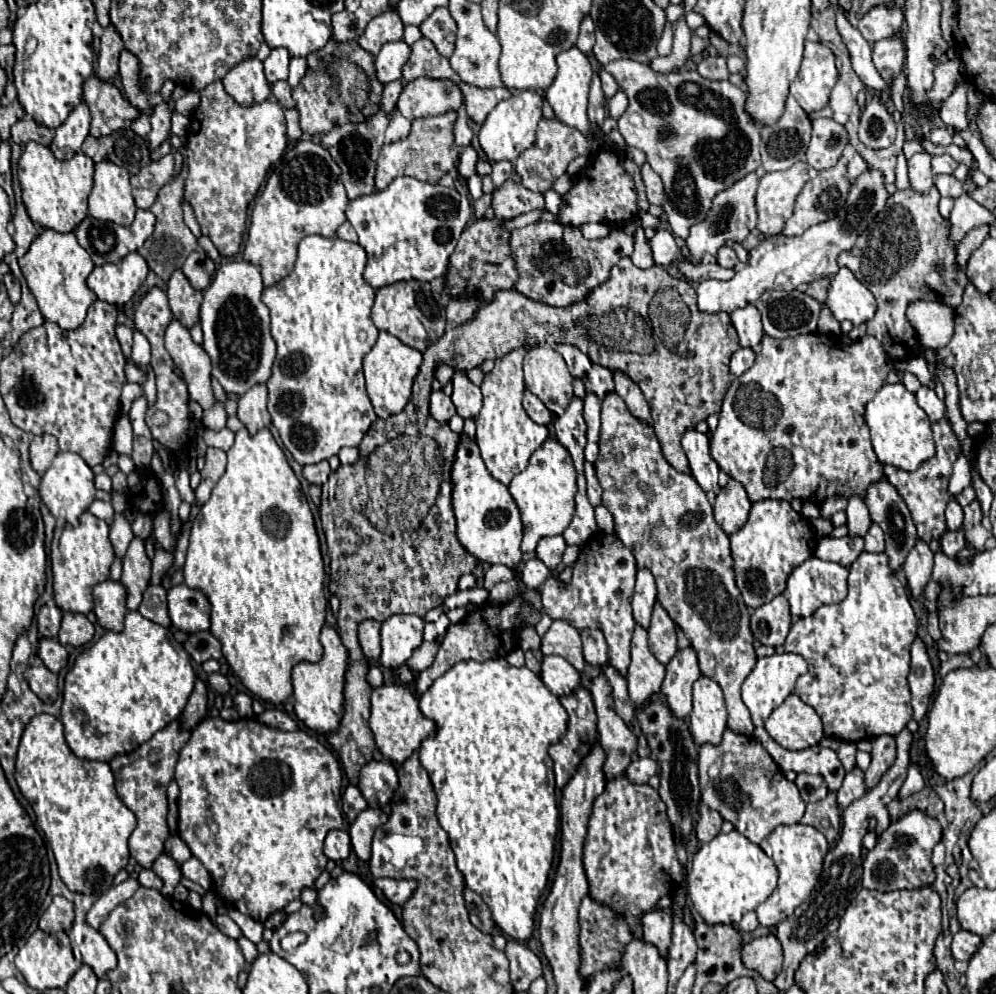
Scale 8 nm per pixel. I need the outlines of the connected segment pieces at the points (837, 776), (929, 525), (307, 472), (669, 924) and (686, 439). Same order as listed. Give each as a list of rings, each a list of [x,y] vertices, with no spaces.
[[[755,728],[755,738],[763,744],[763,748],[771,754],[771,758],[779,764],[779,768],[783,772],[787,772],[787,768],[791,768],[793,772],[807,772],[807,774],[821,774],[825,778],[827,790],[829,792],[837,792],[843,784],[845,778],[845,768],[841,764],[841,760],[837,758],[837,754],[831,748],[823,748],[823,746],[811,746],[799,752],[789,752],[785,748],[781,748],[769,734],[765,728]]]
[[[943,418],[937,424],[933,424],[933,438],[935,438],[937,452],[935,452],[935,456],[931,460],[923,462],[919,470],[915,470],[915,472],[903,472],[903,470],[899,470],[895,466],[885,466],[887,480],[897,488],[897,492],[905,500],[905,504],[907,504],[911,516],[913,516],[915,528],[919,532],[919,538],[925,544],[929,544],[931,540],[941,540],[941,536],[945,534],[945,530],[947,530],[947,524],[945,524],[945,508],[947,508],[949,502],[955,500],[959,504],[969,504],[969,502],[975,500],[973,488],[967,488],[967,490],[963,490],[957,496],[951,496],[949,490],[947,490],[947,484],[949,484],[949,478],[951,478],[951,466],[953,466],[953,462],[957,460],[957,456],[961,452],[959,440],[953,434],[951,424],[949,424],[947,418]]]
[[[327,460],[321,461],[321,464],[311,464],[311,466],[303,466],[303,476],[309,484],[317,484],[323,486],[327,482],[327,476],[331,471]]]
[[[661,908],[647,912],[641,918],[643,926],[643,938],[645,942],[653,942],[661,954],[665,954],[665,960],[669,958],[669,946],[671,946],[671,928],[673,928],[673,916],[669,912],[663,912]]]
[[[687,430],[683,436],[683,450],[689,460],[691,476],[705,492],[711,492],[717,484],[719,466],[709,456],[709,438],[697,430]]]

